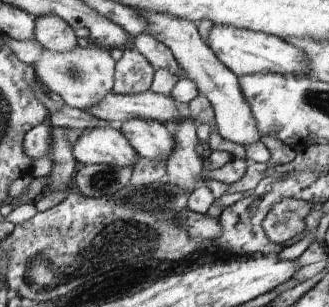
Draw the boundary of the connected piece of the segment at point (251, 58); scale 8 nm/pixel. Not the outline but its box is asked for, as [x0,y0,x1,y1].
[206,25,310,78]

